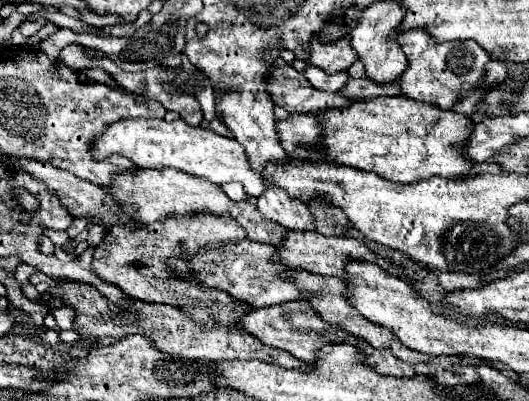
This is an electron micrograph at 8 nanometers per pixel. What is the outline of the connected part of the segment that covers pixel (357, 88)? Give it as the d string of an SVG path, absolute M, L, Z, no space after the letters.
M349 79L339 93L349 99L373 99L381 95L399 95L399 83L395 81L395 85L371 85L371 81L367 79Z

